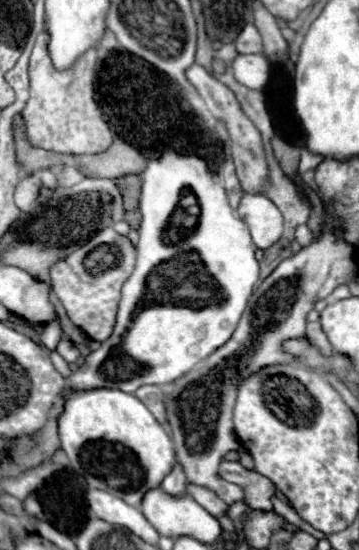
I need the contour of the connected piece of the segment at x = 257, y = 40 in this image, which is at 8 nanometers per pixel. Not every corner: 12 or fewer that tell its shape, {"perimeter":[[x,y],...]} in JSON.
{"perimeter":[[253,23],[237,35],[237,53],[261,53],[261,35]]}

